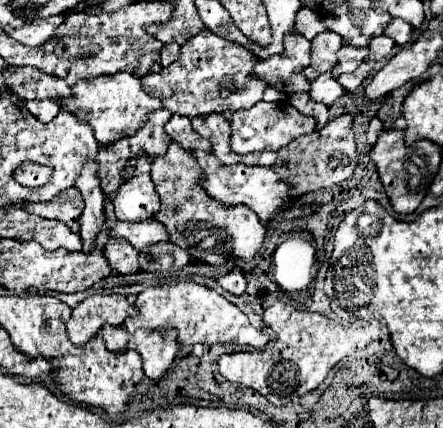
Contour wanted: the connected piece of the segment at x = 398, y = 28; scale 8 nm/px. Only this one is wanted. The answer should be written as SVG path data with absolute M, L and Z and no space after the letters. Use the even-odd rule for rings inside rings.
M391 19L383 29L383 35L391 37L397 45L407 45L411 39L411 33L413 33L413 27L403 19Z

